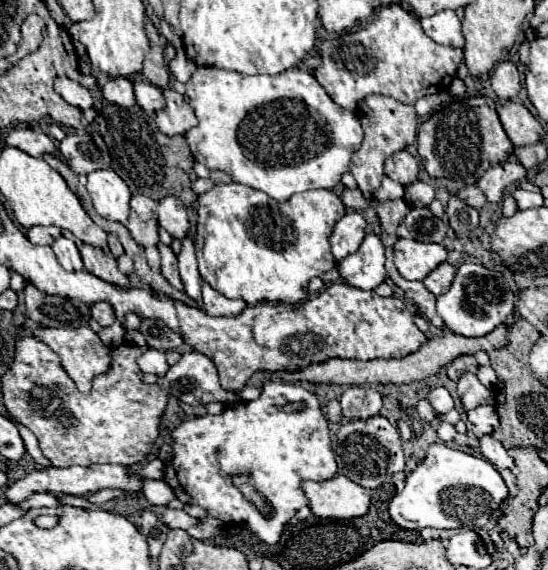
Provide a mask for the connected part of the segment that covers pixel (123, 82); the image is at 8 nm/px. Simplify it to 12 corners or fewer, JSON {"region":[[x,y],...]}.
{"region":[[109,79],[101,87],[103,97],[119,107],[133,107],[133,81]]}

